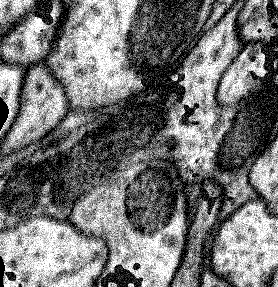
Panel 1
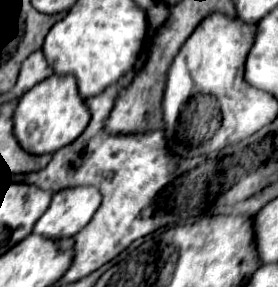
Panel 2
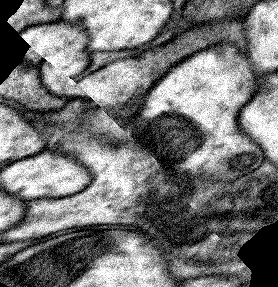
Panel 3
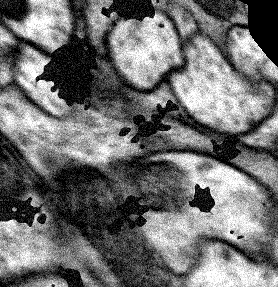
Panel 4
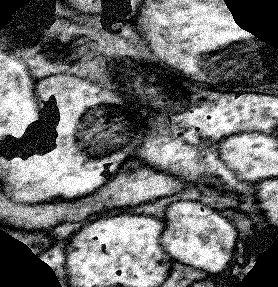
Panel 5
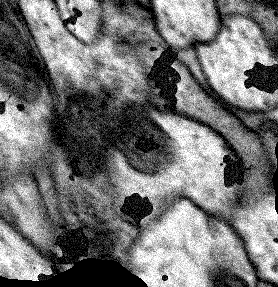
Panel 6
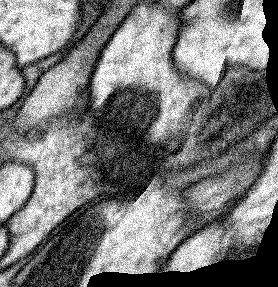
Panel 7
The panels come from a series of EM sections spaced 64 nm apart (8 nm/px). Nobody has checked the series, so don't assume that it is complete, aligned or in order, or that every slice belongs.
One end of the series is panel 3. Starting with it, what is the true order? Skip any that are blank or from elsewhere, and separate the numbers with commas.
3, 7, 6, 5, 2, 4, 1

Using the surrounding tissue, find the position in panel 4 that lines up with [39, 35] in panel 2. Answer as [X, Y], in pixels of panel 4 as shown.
[210, 29]

